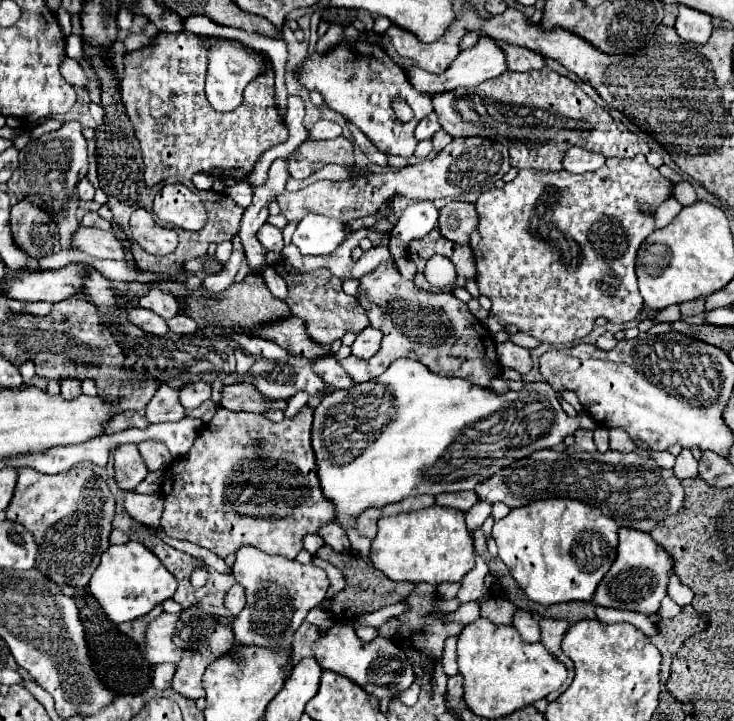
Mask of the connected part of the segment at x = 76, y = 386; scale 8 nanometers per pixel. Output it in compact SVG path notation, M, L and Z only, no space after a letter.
M66 378L66 380L60 380L60 384L62 384L62 396L64 398L76 398L80 394L80 380Z

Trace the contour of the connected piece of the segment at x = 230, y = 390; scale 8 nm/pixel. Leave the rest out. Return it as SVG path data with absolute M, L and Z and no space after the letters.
M232 384L232 386L224 386L220 404L228 410L234 410L234 412L244 410L244 412L263 413L269 409L284 411L287 400L270 401L262 392L258 392L258 388L254 388L252 384Z

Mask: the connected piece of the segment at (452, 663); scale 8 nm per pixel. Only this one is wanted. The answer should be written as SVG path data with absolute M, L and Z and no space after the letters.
M452 636L445 641L444 653L442 658L442 664L445 673L450 677L458 673L458 666L456 662L456 646L457 636Z

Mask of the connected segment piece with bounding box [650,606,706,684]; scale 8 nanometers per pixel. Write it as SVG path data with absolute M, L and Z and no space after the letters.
M686 606L678 616L674 618L664 618L660 624L658 624L658 636L650 638L658 650L662 652L662 670L660 670L660 676L662 676L662 684L666 682L670 670L670 662L672 658L678 654L678 648L684 644L686 638L690 638L692 634L700 632L706 628L706 618L704 616L698 616L696 610L692 606Z

